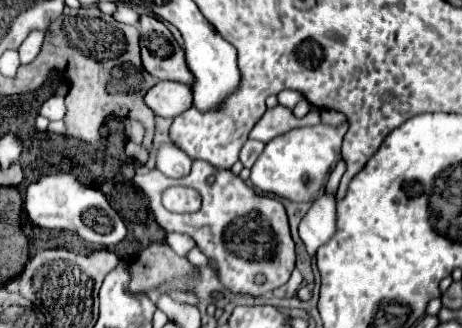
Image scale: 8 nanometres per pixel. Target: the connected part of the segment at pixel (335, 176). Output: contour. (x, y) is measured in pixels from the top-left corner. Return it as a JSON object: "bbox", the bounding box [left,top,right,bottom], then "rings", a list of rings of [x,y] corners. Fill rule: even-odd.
{"bbox":[328,159,346,191],"rings":[[[344,159],[338,163],[338,167],[332,171],[332,175],[330,175],[330,181],[328,181],[328,191],[336,191],[338,189],[338,183],[340,183],[340,177],[342,177],[342,173],[346,171],[346,163],[344,163]]]}

